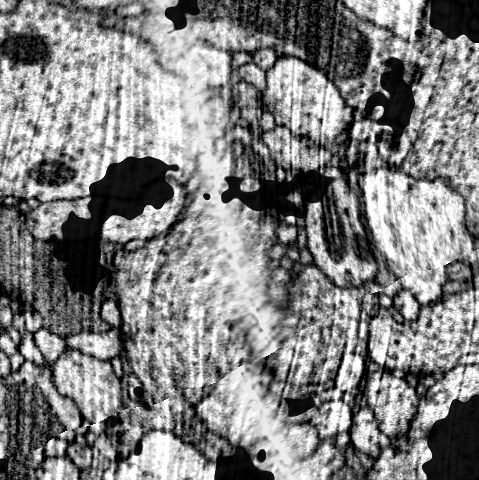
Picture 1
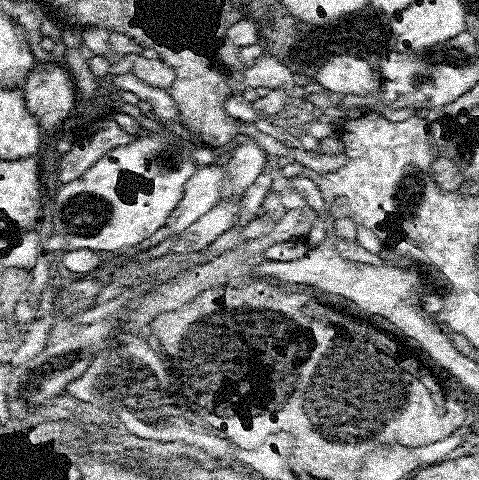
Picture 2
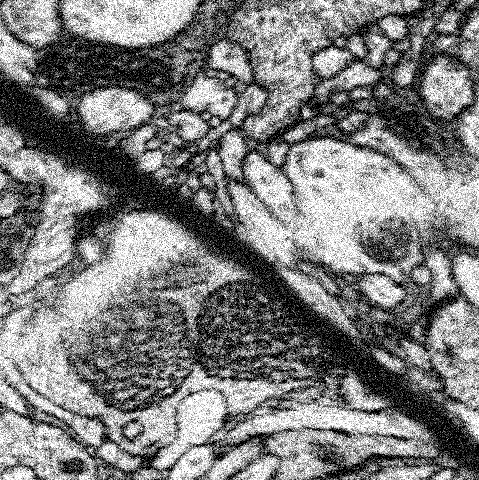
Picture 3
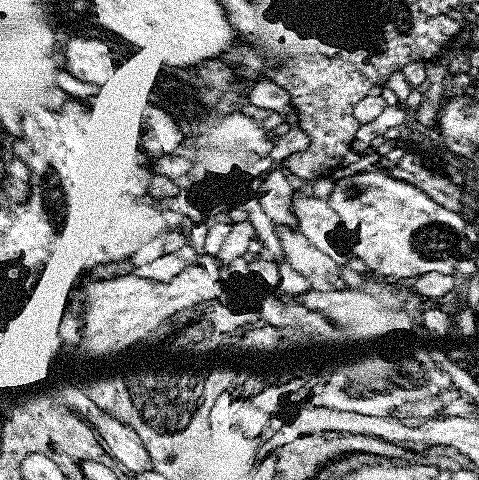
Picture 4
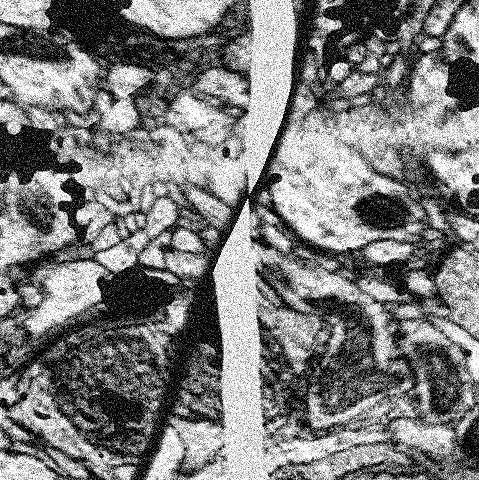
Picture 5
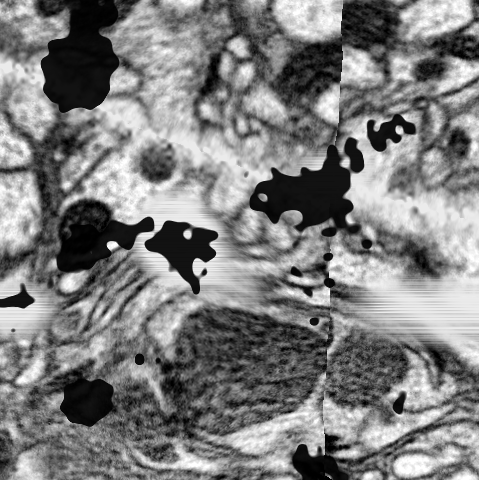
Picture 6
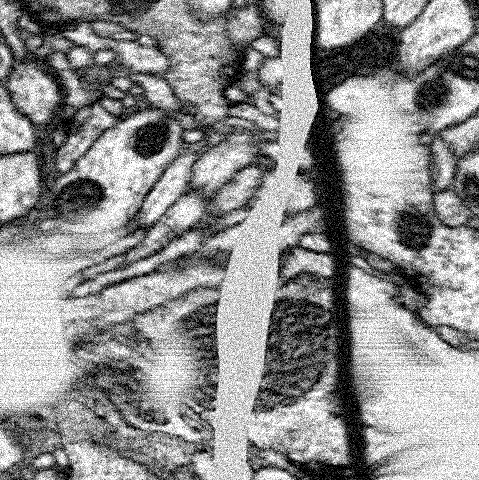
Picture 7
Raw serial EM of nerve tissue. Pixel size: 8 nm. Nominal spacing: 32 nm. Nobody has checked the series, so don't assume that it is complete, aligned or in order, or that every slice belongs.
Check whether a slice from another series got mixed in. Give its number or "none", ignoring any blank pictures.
1

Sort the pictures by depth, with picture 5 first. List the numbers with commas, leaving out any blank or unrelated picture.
5, 3, 4, 2, 6, 7

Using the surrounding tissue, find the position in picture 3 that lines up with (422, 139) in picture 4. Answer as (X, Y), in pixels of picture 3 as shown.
(397, 104)

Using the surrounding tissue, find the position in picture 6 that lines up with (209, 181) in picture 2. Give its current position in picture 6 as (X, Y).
(197, 189)

